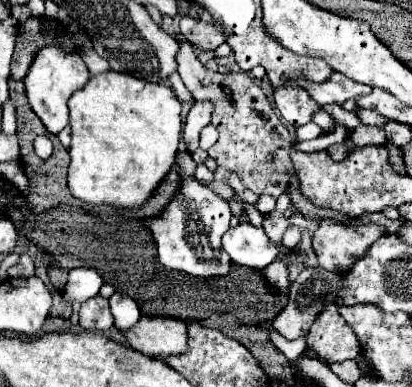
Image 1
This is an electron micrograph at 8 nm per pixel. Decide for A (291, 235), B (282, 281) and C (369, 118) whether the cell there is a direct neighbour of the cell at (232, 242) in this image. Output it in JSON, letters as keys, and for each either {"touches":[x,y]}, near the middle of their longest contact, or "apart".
{"A":{"touches":[287,245]},"B":{"touches":[274,262]},"C":"apart"}

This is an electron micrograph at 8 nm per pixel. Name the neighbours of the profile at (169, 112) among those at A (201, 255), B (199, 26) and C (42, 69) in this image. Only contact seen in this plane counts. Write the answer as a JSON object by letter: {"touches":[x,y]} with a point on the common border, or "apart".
{"A":{"touches":[175,155]},"B":"apart","C":{"touches":[68,100]}}

